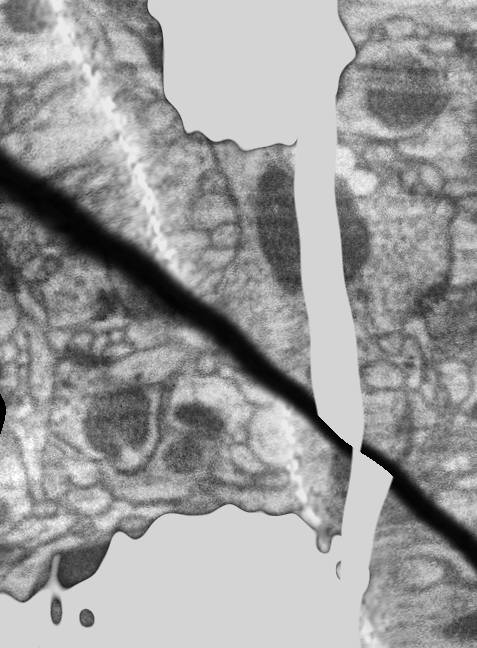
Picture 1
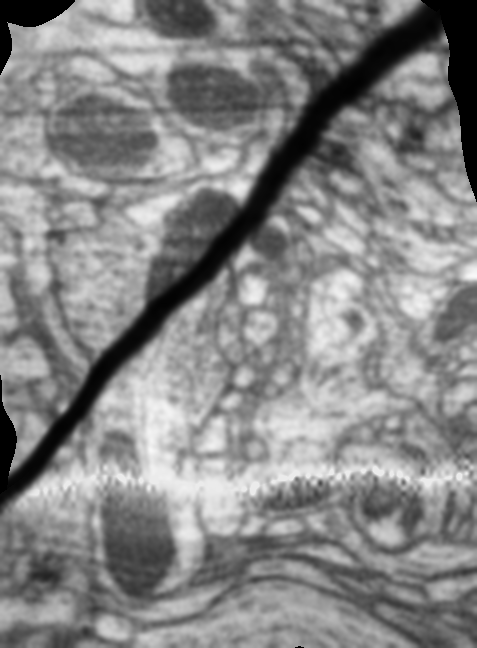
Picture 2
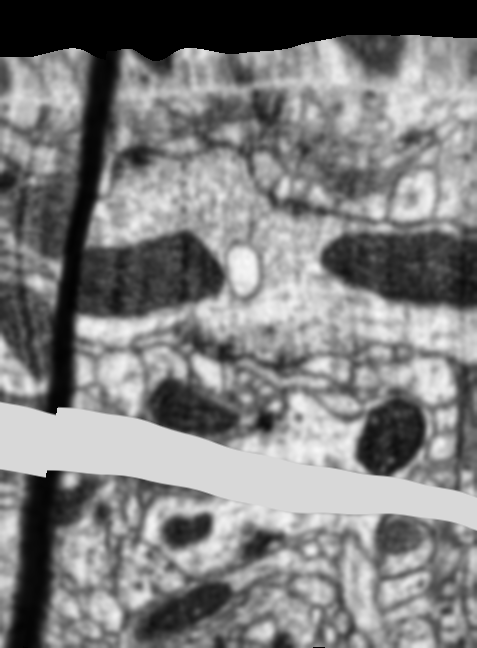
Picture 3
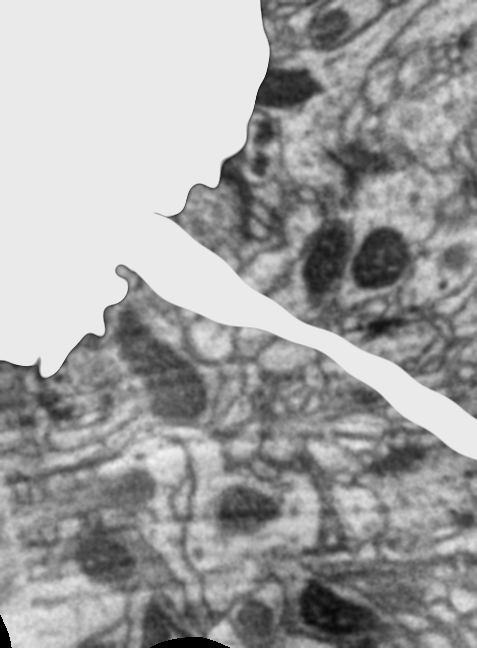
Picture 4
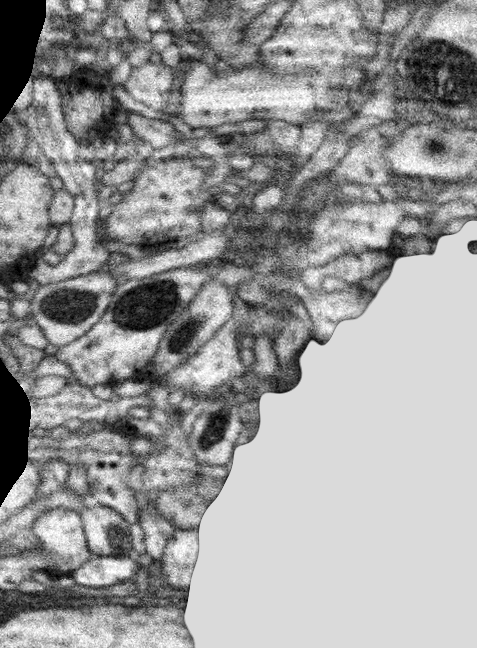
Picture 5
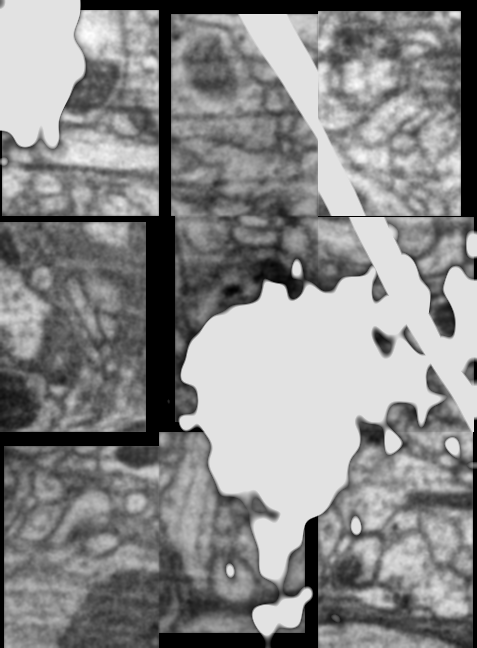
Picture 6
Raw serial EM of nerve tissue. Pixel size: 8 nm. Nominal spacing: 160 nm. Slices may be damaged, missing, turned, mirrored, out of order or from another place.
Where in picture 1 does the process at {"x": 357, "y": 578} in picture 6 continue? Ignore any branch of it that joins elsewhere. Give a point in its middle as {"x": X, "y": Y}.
{"x": 122, "y": 429}

